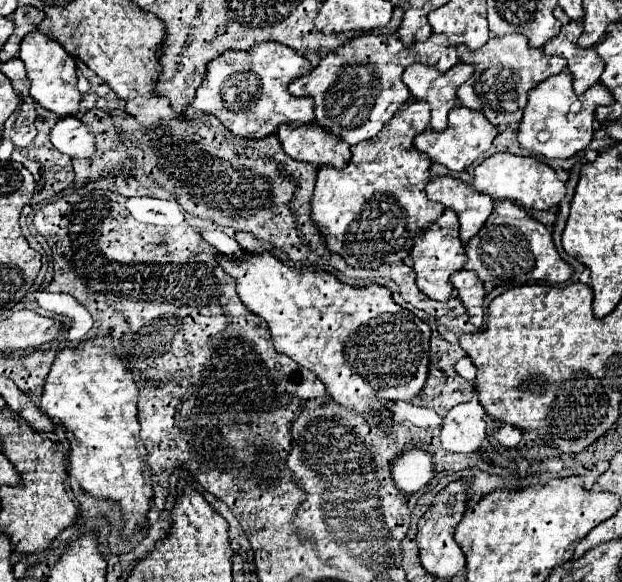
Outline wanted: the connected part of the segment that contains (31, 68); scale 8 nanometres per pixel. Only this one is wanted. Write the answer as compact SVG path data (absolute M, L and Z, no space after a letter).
M33 30L23 38L19 58L27 66L27 74L29 74L29 80L31 80L31 96L35 98L37 104L41 104L43 108L47 108L47 110L51 110L59 116L73 116L73 114L79 112L81 92L77 90L75 58L69 56L59 46L57 40L49 38L41 30Z

